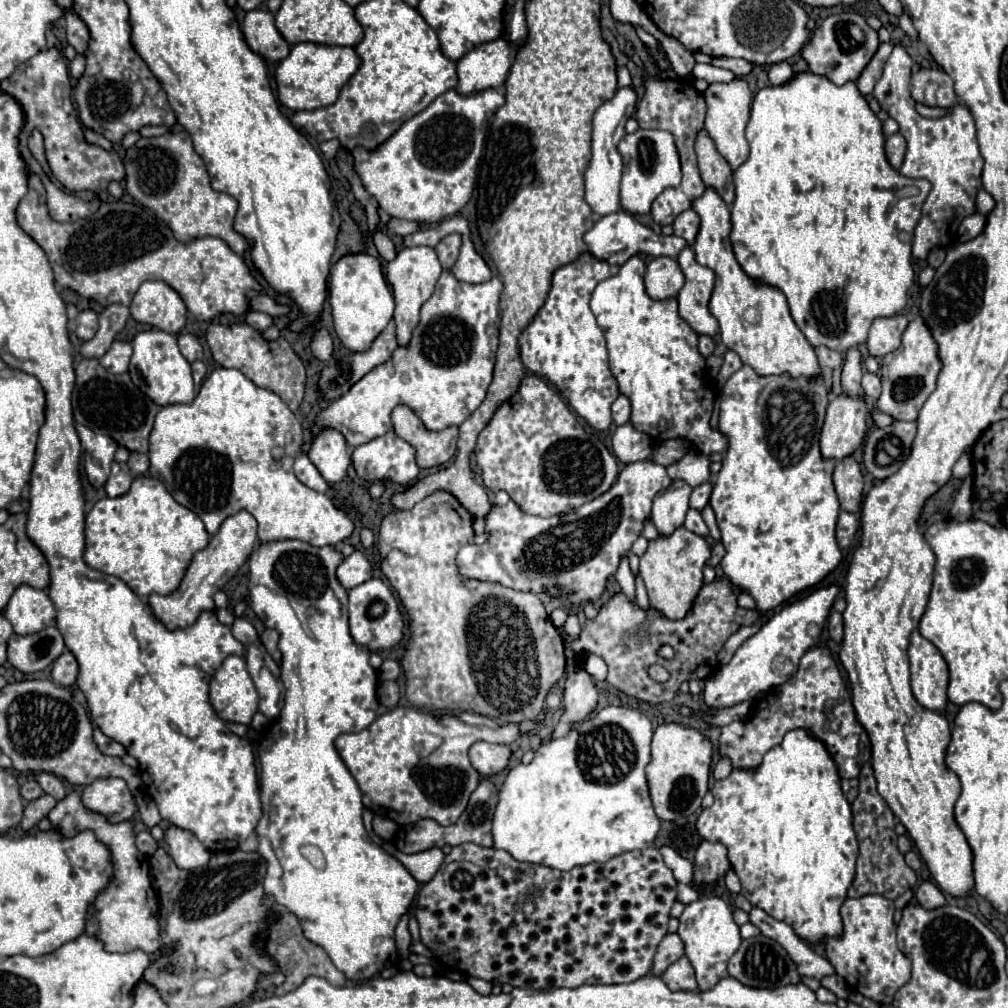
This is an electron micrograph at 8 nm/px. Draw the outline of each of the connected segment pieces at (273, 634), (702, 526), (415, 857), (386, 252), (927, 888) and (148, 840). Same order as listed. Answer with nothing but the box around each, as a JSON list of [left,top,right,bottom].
[[262,629,280,663],[684,507,708,537],[381,842,444,883],[374,233,396,261],[916,881,946,909],[136,831,158,855]]

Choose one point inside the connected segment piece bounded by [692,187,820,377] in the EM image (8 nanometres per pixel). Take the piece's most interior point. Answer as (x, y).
(774, 345)

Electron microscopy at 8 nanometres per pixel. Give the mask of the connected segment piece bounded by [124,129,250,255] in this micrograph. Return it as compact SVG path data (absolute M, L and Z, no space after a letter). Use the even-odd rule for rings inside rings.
M184 129L168 131L160 137L140 137L126 149L126 191L144 207L152 209L172 231L178 241L194 241L198 237L220 237L230 249L242 255L250 241L236 233L232 223L238 203L228 193L218 193L210 187L210 177L204 161L192 147L192 139Z

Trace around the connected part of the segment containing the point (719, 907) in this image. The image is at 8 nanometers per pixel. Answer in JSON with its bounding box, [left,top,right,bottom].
[678,895,742,989]

